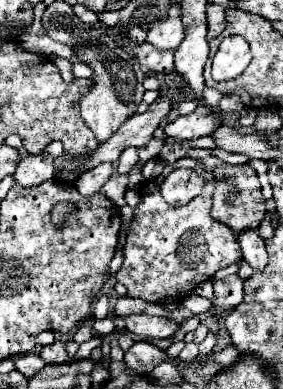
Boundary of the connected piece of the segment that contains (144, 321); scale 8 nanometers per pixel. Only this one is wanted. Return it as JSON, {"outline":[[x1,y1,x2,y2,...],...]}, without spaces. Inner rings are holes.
{"outline":[[127,315,127,317,121,317,125,321,125,329,129,333,135,333,135,335,141,335,141,337,153,337,153,339,163,339,163,337,169,337,173,335,179,325,167,317,149,317,149,315]]}

